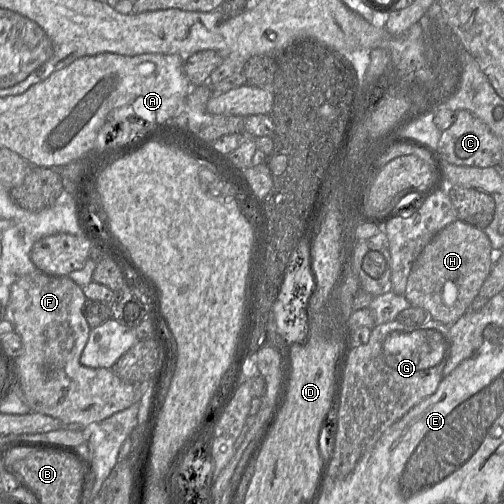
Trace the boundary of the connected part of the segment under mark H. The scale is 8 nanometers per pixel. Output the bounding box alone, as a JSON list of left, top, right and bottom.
[404,220,495,325]

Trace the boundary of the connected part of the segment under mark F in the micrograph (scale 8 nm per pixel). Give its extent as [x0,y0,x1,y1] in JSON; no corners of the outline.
[3,271,141,429]

